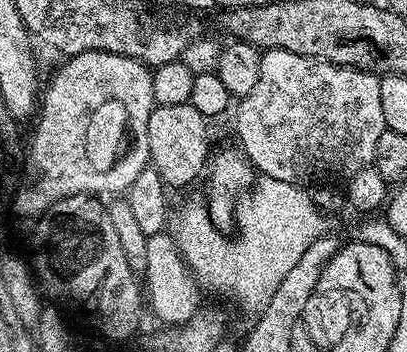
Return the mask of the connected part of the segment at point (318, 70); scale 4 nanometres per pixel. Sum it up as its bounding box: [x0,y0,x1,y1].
[234,50,387,187]

